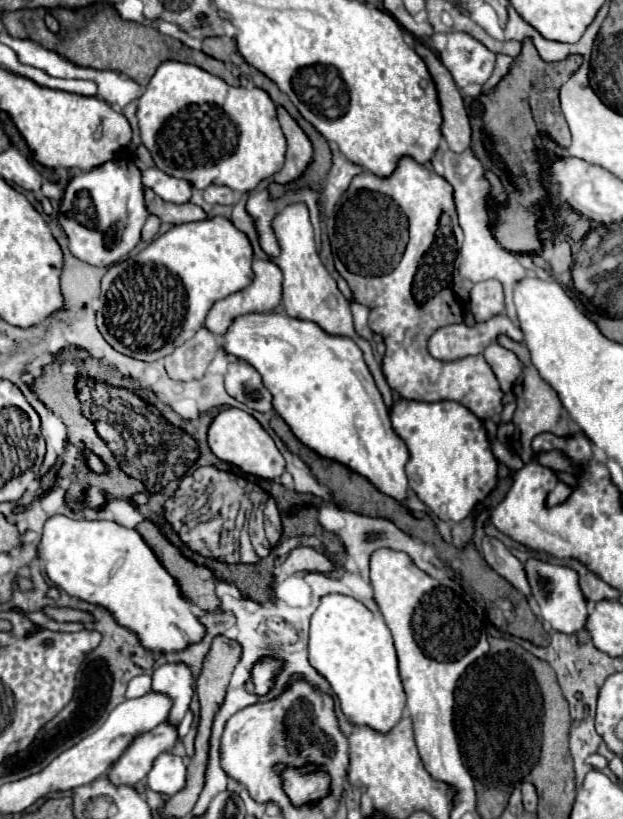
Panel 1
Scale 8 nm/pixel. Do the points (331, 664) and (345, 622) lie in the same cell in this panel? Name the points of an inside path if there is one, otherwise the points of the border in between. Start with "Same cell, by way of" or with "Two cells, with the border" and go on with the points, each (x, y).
Same cell, by way of (341, 651)

